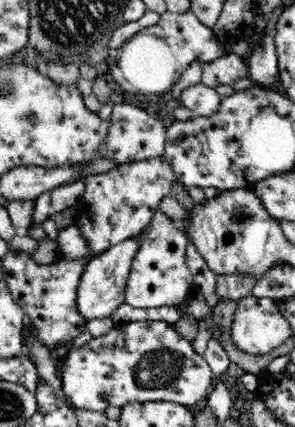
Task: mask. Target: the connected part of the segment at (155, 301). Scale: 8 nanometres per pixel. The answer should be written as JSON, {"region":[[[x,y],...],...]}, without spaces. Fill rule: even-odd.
{"region":[[[161,211],[155,212],[137,238],[141,240],[141,246],[133,258],[124,290],[124,301],[135,308],[159,309],[169,306],[181,308],[197,289],[187,265],[186,249],[191,244],[190,238],[181,227],[175,225],[175,221]]]}

